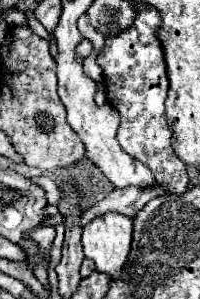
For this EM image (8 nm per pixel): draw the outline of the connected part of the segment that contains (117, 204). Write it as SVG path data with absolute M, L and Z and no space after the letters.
M155 186L155 188L123 188L123 190L113 190L105 196L105 200L97 202L95 206L87 208L83 214L81 214L81 226L89 224L95 216L101 216L101 214L109 214L109 212L117 212L117 214L125 214L127 218L133 218L133 214L137 214L137 210L141 210L141 206L145 206L149 200L157 198L165 194L165 190L161 186Z

